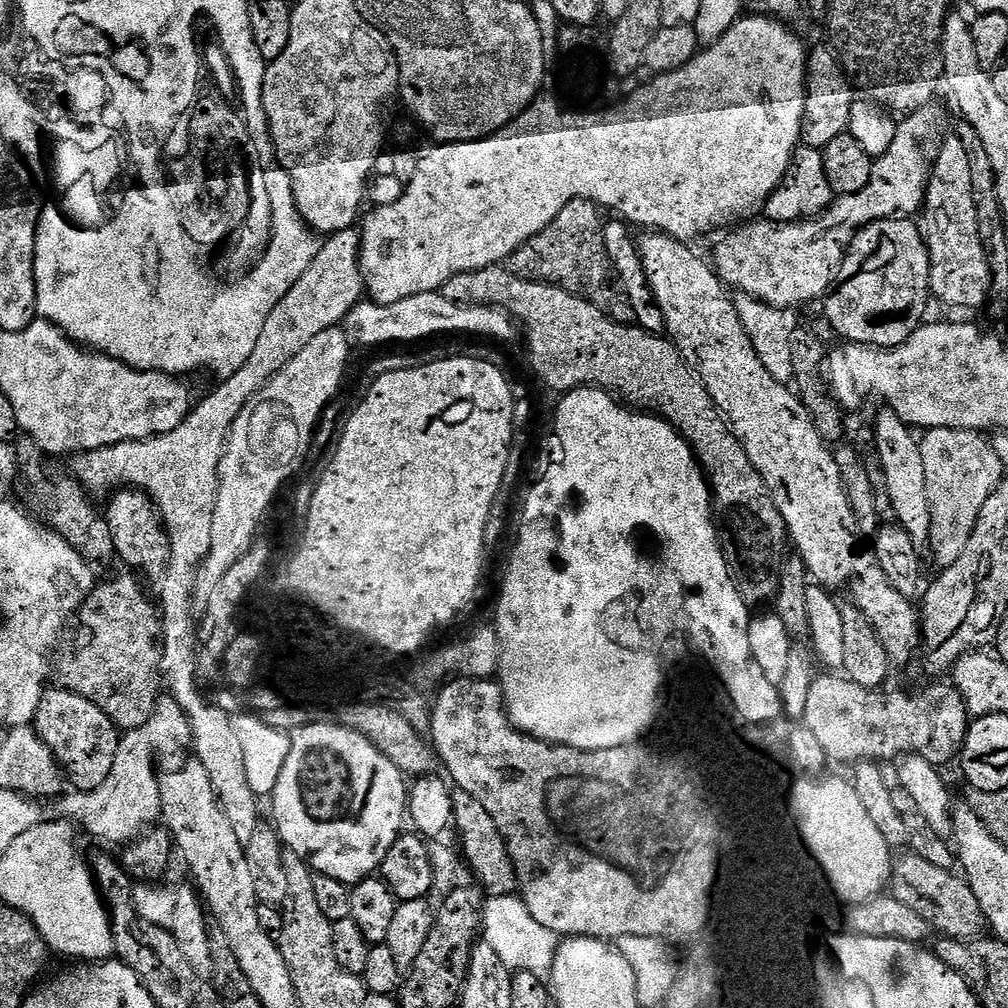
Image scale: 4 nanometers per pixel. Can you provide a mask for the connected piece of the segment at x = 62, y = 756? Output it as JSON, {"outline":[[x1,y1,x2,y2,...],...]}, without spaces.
{"outline":[[52,686,45,691,38,706,34,731,52,751,60,771,73,789,94,792,102,786,113,765,118,741,118,729,106,713,86,698,67,692,65,688]]}

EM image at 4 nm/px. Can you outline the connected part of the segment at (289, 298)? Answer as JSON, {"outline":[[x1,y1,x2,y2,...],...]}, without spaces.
{"outline":[[355,227,347,228,341,232,331,233,325,240,328,241,323,241,319,245,316,256,309,259,308,267,294,284,293,289,282,298,282,302,278,302,278,306,274,306,274,310,270,310,270,318,266,318,266,326,262,326,262,334,258,334,258,346,254,346,254,354,250,354,250,358,233,376,223,377,216,390,199,405,197,403,172,432,154,438,125,441,102,447,104,456,100,456,100,449,94,449,77,453,71,459,73,461,71,475,89,495,106,496,119,489,137,489,148,496,164,526,167,524,178,526,182,524,180,522,182,518,184,520,202,518,198,526,200,528,210,526,217,492,220,457,230,428,245,403,256,392,262,391,296,357,298,350,302,350,302,346,310,342,310,338,318,338,318,334,322,334,326,329,337,327,344,322,348,312,362,300,359,231]]}

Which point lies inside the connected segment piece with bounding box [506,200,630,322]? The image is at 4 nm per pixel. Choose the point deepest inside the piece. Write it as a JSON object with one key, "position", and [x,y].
{"position":[571,254]}

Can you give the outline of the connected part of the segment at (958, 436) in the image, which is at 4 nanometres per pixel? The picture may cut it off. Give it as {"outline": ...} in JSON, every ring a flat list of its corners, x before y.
{"outline":[[932,428,927,429,920,440,923,474,926,477,926,500,931,524,928,530,928,548,944,558,943,563,950,565,958,562,974,531,979,512,994,488,1001,483,1006,469,992,450,991,443,982,439,973,429]]}

